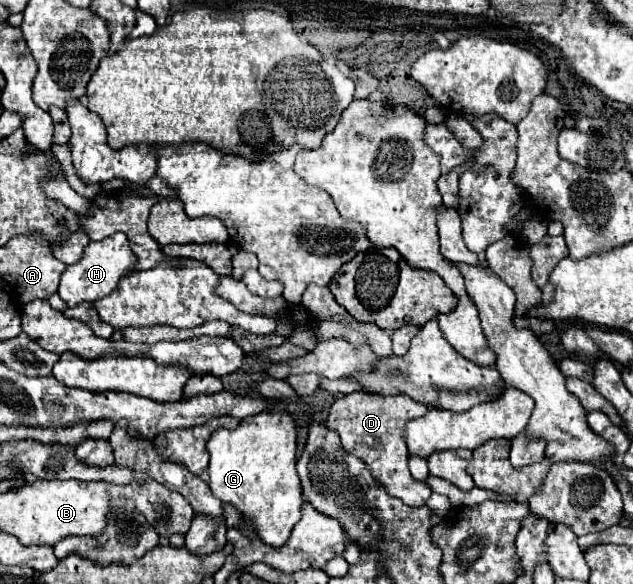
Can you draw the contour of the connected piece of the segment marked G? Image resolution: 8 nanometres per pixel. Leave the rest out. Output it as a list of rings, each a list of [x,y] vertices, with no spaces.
[[[283,412],[255,414],[251,418],[245,418],[243,424],[239,424],[239,428],[235,430],[219,428],[211,434],[211,440],[207,442],[207,450],[211,456],[207,474],[209,474],[209,488],[213,496],[225,504],[235,506],[245,518],[249,518],[253,522],[255,534],[273,548],[281,548],[289,540],[291,530],[301,516],[303,494],[301,494],[297,470],[295,470],[295,462],[297,462],[295,444],[297,444],[295,422],[289,414],[283,414]]]

